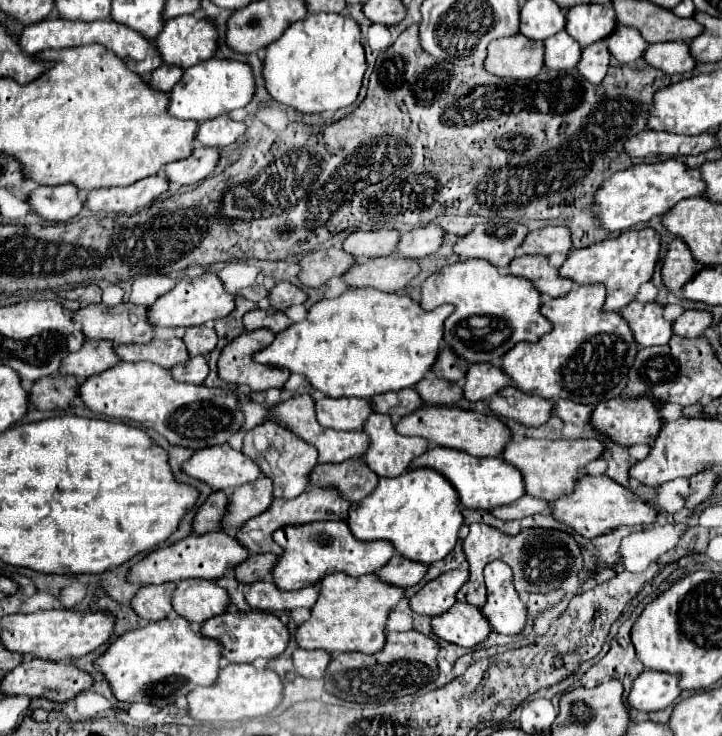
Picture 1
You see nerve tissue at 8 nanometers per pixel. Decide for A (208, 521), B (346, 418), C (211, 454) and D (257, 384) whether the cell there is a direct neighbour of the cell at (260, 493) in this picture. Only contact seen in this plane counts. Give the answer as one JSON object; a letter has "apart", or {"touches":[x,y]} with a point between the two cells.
{"A":{"touches":[225,511]},"B":"apart","C":{"touches":[245,484]},"D":"apart"}

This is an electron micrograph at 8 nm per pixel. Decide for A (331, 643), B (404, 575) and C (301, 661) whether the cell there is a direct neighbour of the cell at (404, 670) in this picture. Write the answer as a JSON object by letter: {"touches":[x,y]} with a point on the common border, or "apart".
{"A":{"touches":[364,652]},"B":"apart","C":{"touches":[326,667]}}

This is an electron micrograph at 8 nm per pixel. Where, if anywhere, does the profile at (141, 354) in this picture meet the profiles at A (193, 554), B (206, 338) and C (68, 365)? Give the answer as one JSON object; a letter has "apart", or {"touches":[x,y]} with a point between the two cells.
{"A":"apart","B":{"touches":[186,347]},"C":{"touches":[116,353]}}

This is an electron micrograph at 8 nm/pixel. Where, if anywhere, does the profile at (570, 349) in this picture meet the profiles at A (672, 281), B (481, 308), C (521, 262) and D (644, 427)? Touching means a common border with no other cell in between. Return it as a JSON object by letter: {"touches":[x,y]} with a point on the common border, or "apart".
{"A":"apart","B":{"touches":[538,337]},"C":{"touches":[559,296]},"D":{"touches":[607,400]}}

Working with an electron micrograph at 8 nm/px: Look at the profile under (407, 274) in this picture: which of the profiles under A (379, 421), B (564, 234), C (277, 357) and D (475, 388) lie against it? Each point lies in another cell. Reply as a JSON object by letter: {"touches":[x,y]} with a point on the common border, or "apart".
{"A":"apart","B":"apart","C":{"touches":[375,288]},"D":"apart"}

